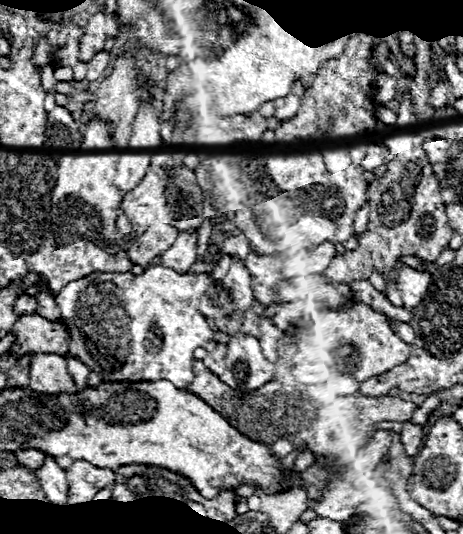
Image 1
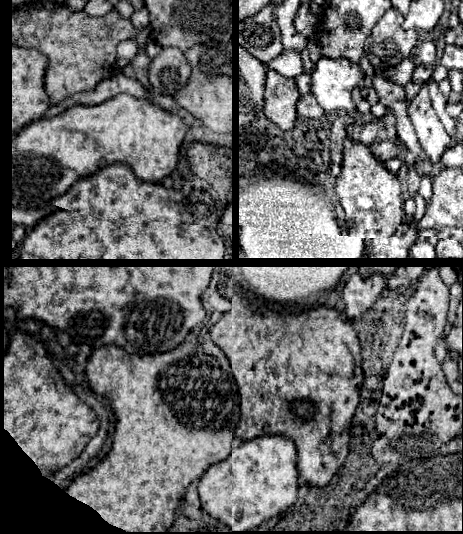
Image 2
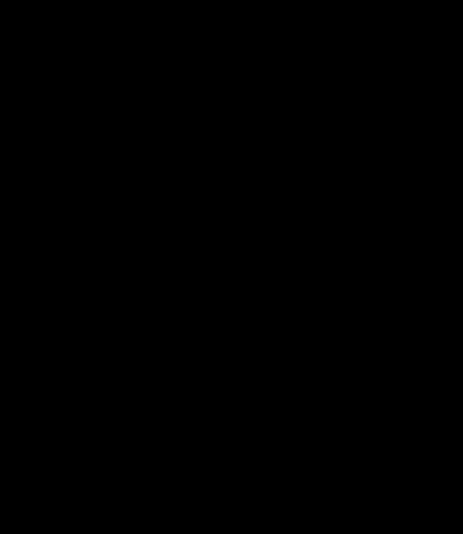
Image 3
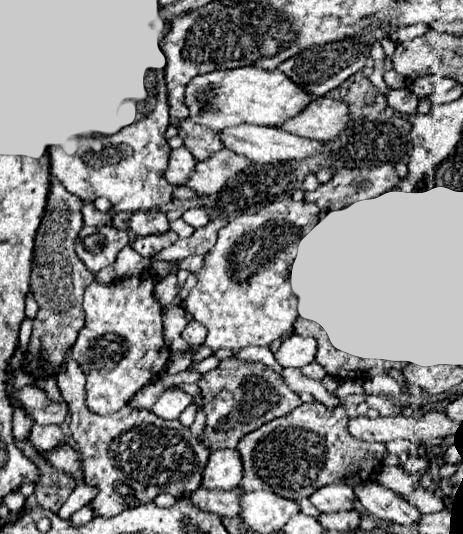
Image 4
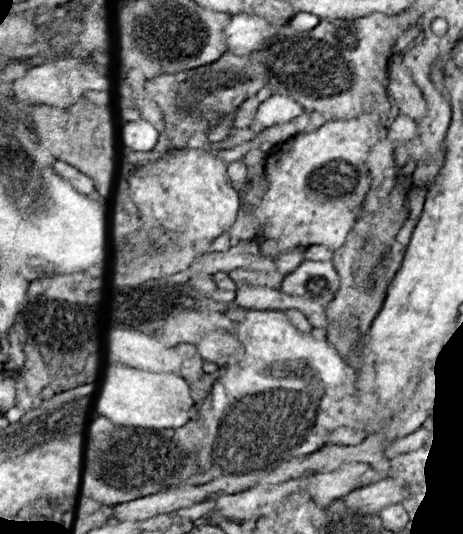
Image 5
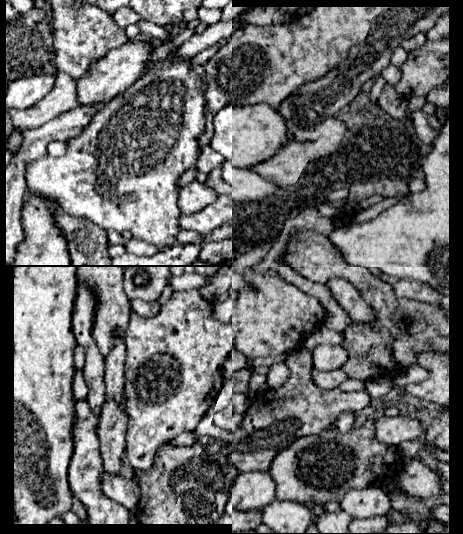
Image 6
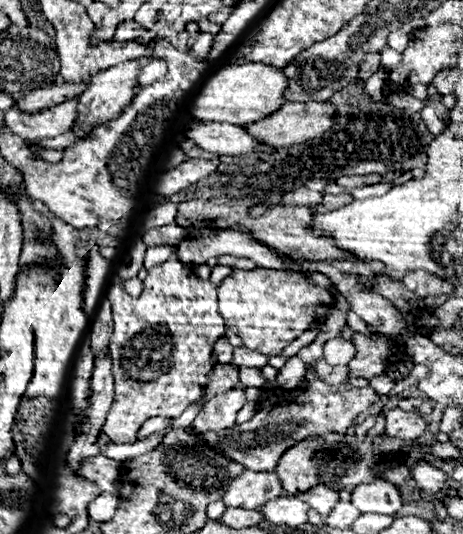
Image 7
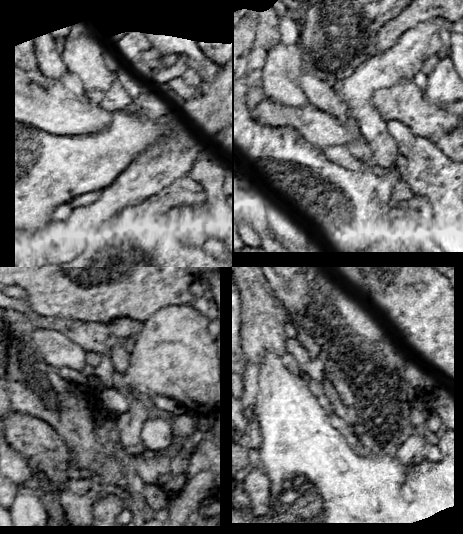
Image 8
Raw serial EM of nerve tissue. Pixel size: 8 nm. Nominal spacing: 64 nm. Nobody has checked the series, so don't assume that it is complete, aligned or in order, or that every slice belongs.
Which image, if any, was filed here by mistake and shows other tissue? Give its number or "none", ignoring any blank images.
2

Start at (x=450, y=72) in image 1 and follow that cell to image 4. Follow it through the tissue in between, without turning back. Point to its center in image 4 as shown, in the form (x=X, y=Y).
(x=415, y=464)

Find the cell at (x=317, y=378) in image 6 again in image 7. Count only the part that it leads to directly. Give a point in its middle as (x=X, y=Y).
(x=331, y=375)

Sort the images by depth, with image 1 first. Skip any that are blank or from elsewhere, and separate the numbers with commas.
1, 4, 5, 6, 7, 8

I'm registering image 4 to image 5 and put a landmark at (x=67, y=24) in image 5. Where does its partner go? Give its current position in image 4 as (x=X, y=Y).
(x=432, y=436)

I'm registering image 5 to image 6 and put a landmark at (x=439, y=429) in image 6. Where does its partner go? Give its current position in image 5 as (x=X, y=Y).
(x=98, y=40)

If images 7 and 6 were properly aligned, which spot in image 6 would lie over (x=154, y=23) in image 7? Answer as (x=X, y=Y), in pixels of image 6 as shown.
(x=150, y=11)

